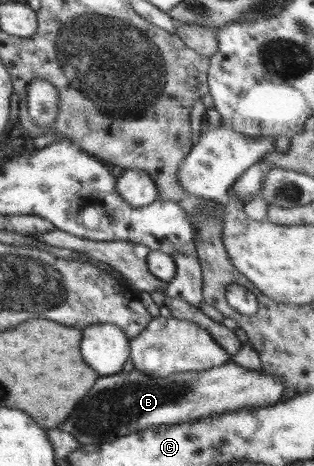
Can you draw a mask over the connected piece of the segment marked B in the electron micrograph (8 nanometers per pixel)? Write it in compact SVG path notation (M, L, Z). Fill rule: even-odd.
M233 361L207 370L168 374L166 377L137 369L128 373L121 370L100 377L88 391L86 399L78 403L78 409L70 413L70 423L66 419L66 423L57 428L73 435L82 447L93 446L149 427L192 423L197 418L226 411L274 405L284 388L281 375L271 375L262 369L246 369Z

